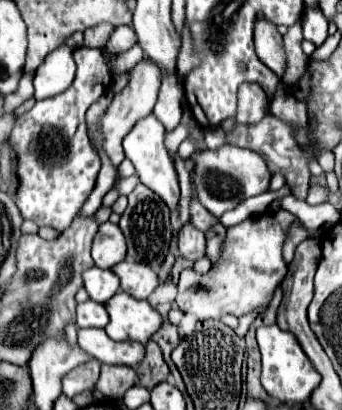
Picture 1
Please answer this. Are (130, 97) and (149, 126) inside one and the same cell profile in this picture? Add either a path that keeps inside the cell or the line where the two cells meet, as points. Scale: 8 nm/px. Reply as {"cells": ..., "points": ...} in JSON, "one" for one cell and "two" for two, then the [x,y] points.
{"cells":"two","points":[[126,157],[122,145],[123,138],[141,118],[153,113]]}

